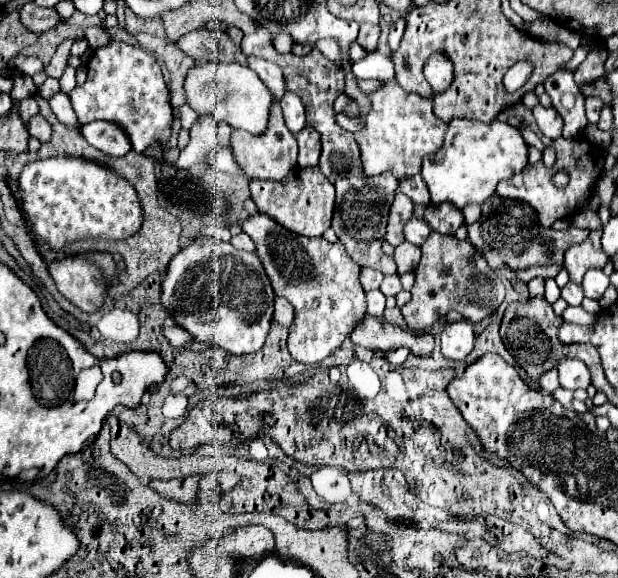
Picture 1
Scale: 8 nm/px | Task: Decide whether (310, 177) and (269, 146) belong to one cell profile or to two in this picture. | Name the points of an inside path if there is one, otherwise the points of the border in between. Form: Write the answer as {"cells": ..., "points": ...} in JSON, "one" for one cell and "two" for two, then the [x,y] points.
{"cells":"two","points":[[251,179],[280,181],[286,178],[286,176],[289,173],[291,173],[291,171],[295,169],[295,167],[297,167]]}

